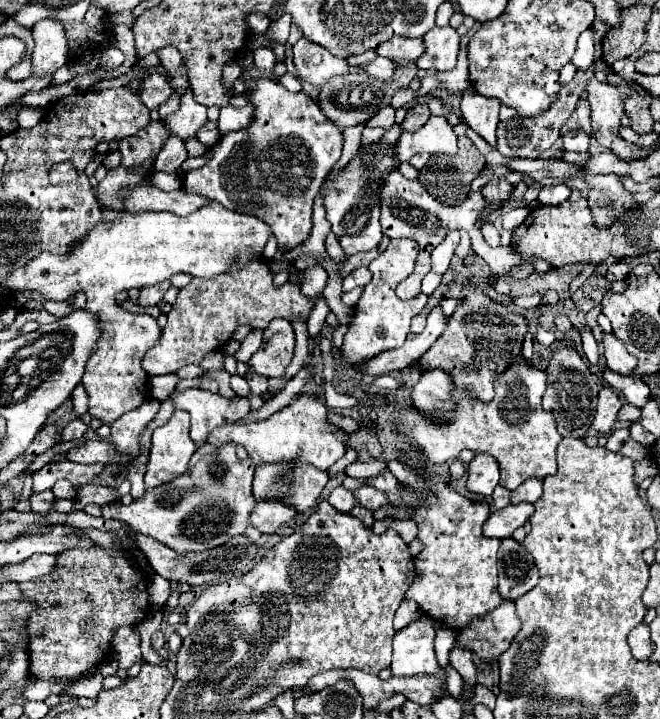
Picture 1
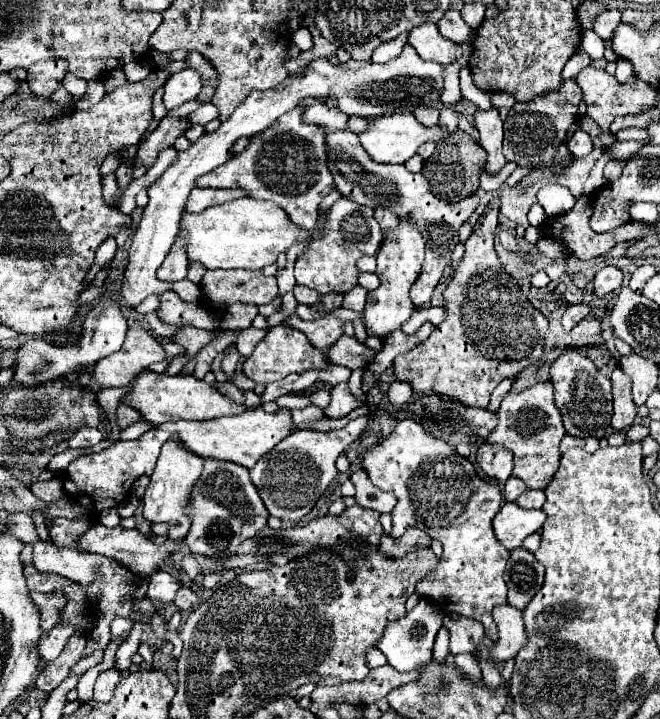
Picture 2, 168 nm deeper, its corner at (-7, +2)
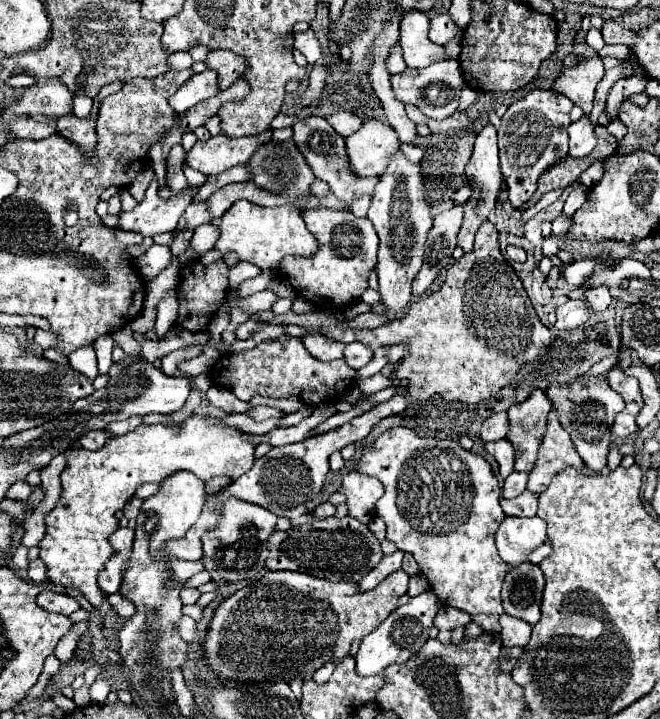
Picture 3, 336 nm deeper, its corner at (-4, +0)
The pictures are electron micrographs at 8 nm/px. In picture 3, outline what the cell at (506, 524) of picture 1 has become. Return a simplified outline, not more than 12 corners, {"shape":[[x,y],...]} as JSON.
{"shape":[[506,516],[496,530],[502,560],[518,566],[546,542],[538,516]]}

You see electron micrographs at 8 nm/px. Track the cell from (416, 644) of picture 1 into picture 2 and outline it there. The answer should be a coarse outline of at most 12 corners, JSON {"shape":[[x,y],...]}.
{"shape":[[427,598],[391,622],[377,648],[399,672],[433,658],[443,612]]}

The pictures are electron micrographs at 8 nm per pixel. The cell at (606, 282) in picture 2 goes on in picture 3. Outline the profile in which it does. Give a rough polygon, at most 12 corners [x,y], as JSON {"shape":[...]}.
{"shape":[[606,286],[588,288],[586,300],[592,310],[606,310],[612,302]]}

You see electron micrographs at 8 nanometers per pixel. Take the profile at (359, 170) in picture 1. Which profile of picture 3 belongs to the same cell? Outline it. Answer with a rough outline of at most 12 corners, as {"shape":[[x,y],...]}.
{"shape":[[350,210],[302,212],[312,256],[276,268],[312,304],[360,300],[378,236]]}

